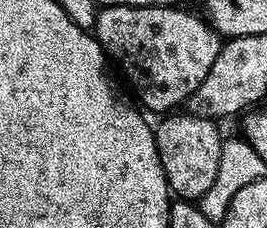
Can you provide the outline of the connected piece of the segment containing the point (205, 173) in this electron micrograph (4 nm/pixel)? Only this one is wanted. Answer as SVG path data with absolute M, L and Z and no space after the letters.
M185 111L171 112L159 121L162 122L154 129L156 151L160 155L170 192L175 198L197 202L216 179L216 167L220 167L223 134L218 134L218 129L214 126L217 124L211 118L197 117Z

